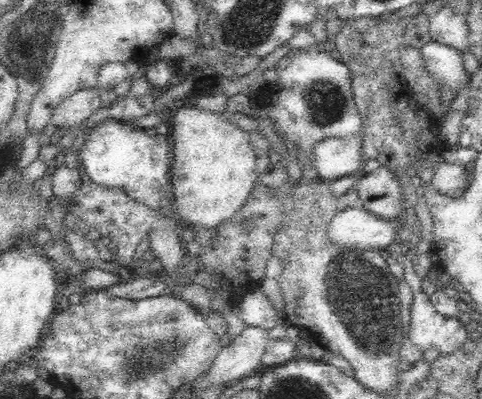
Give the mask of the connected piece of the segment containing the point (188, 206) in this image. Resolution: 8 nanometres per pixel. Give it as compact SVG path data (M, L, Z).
M185 106L173 114L173 142L171 198L175 216L197 230L219 228L247 202L259 178L249 132L243 132L223 114Z

